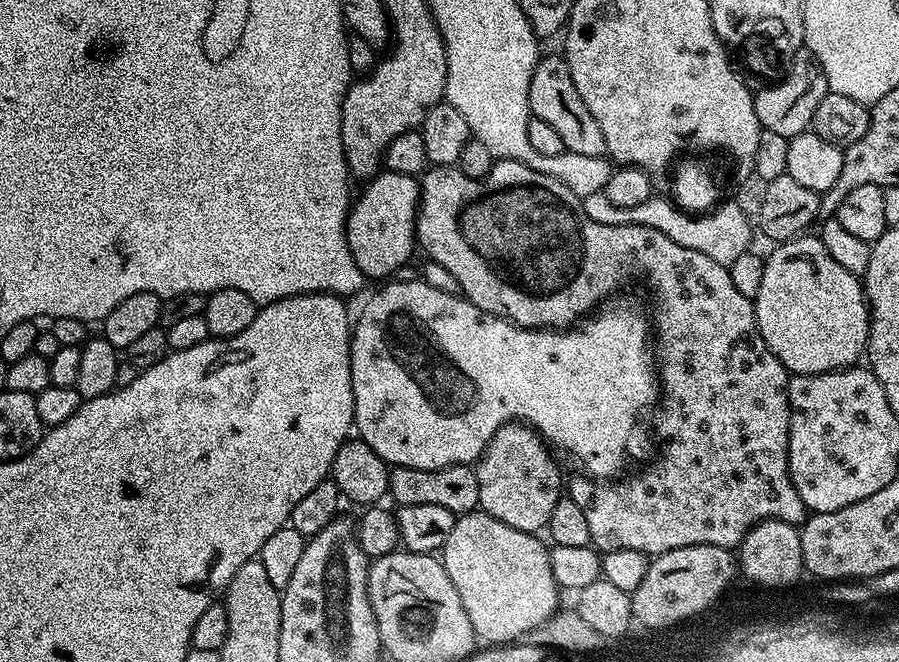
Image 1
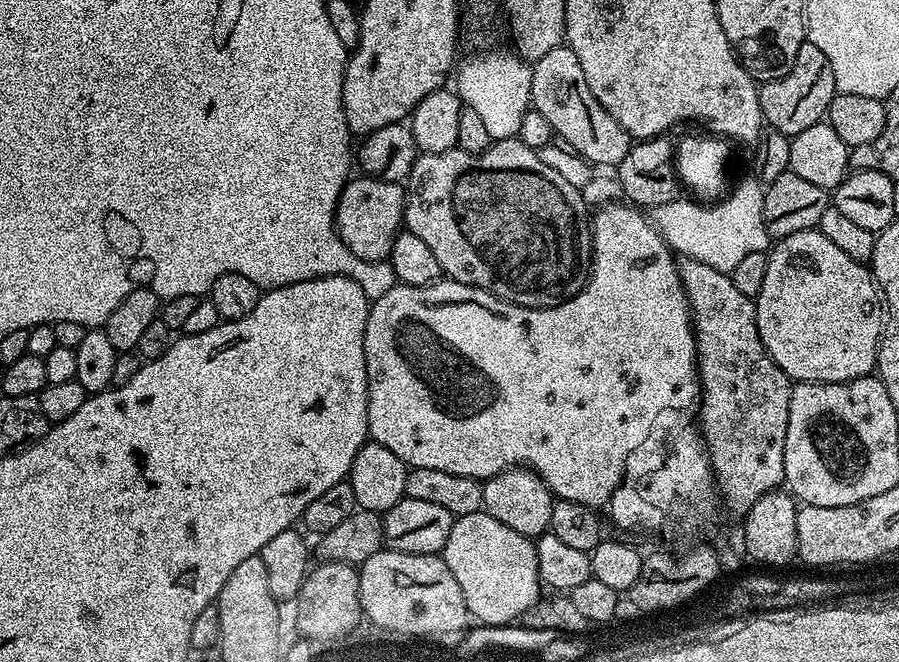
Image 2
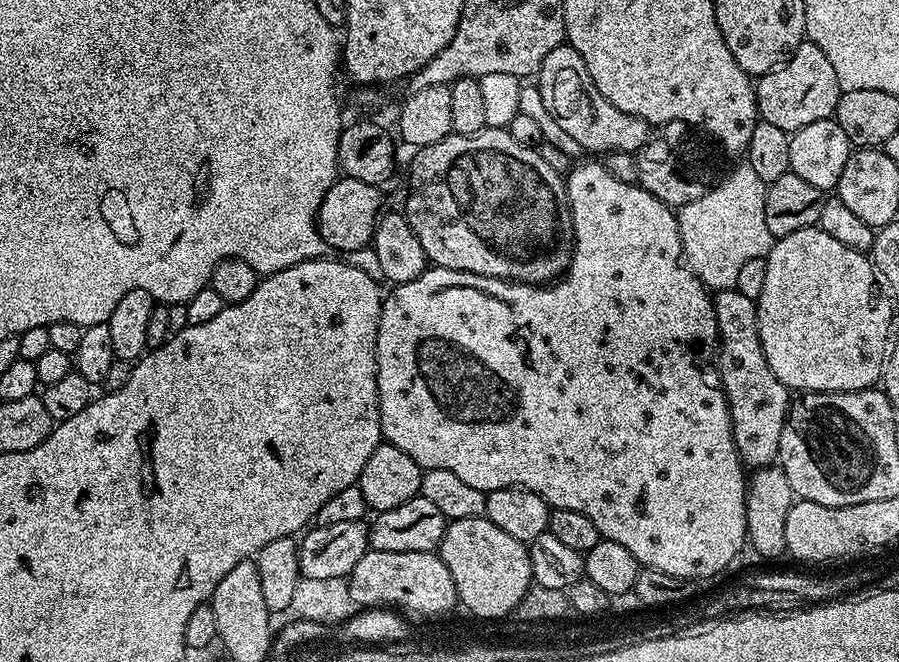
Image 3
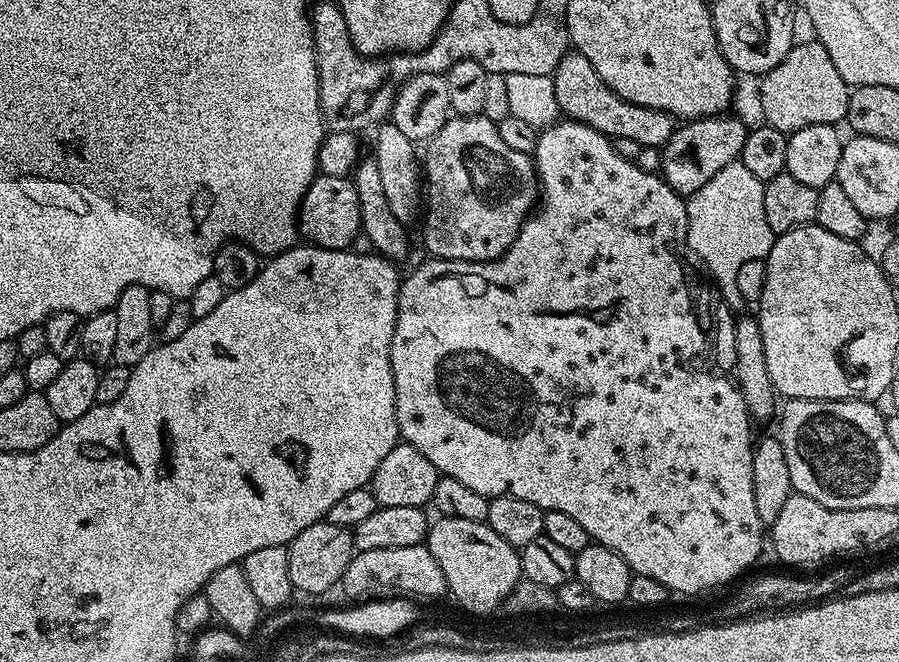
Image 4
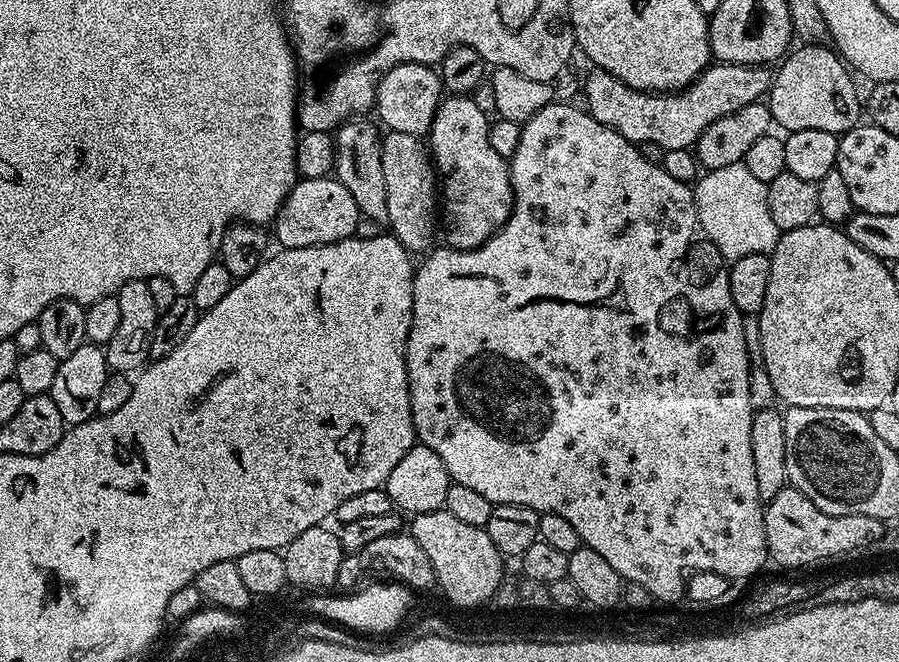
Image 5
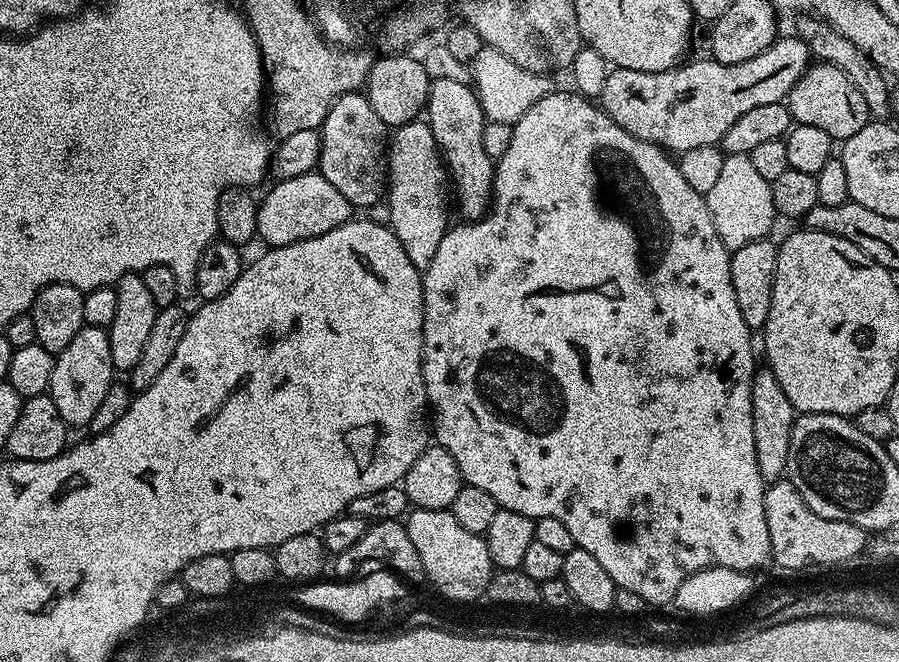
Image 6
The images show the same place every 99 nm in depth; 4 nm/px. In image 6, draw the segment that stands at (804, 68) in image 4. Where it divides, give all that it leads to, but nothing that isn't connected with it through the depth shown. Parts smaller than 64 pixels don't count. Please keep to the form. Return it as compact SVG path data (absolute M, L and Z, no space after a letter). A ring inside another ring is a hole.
M813 63L794 84L786 103L796 124L818 126L818 130L826 130L826 134L830 134L836 142L858 134L862 126L870 123L868 107L862 94L853 86L850 78L846 78L846 74L842 74L842 70L832 64Z

